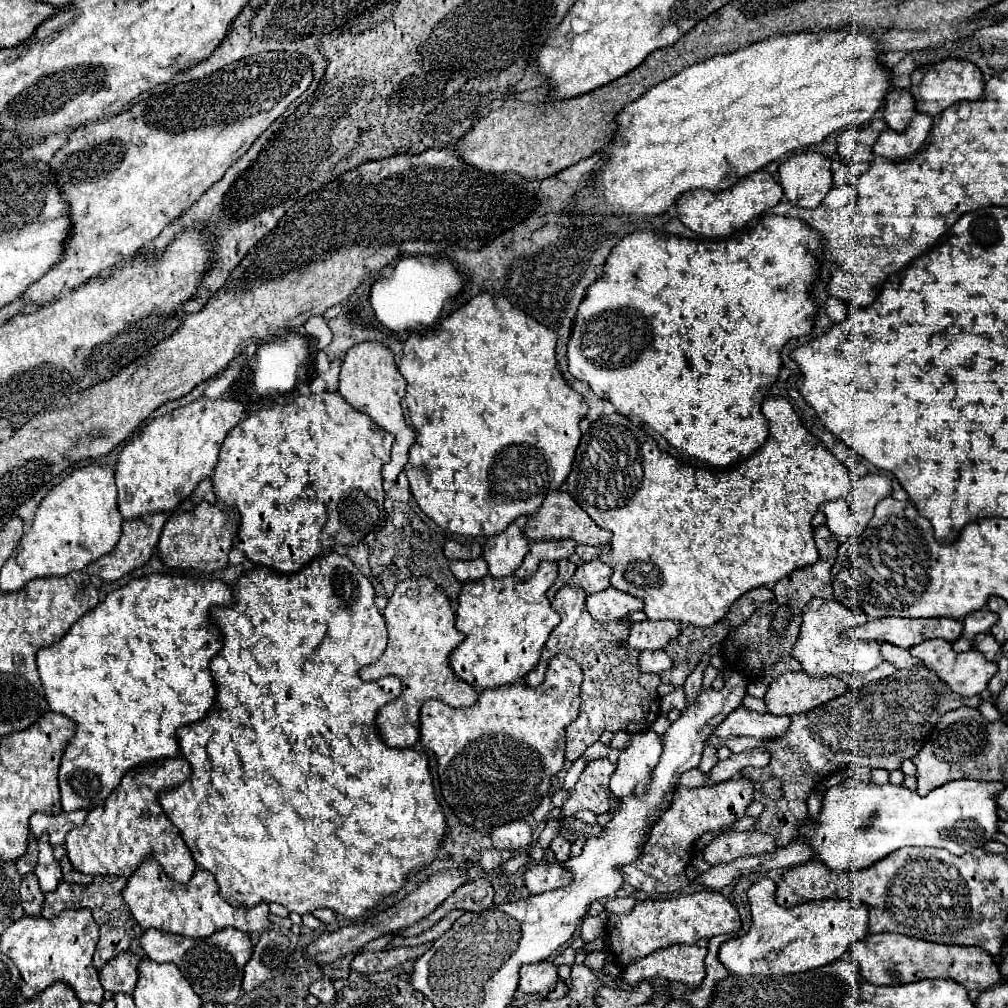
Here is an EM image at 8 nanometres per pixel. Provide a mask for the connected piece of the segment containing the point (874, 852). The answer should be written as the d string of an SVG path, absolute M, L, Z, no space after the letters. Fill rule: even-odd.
M845 779L843 783L827 789L819 817L817 819L807 817L797 831L799 831L799 839L805 839L805 843L813 849L813 859L821 861L831 871L867 869L873 863L887 857L889 853L907 845L941 847L953 855L963 855L977 847L983 847L985 841L989 841L997 833L995 825L999 819L995 815L997 811L995 797L1001 793L1001 787L1003 787L1001 781L983 783L983 781L971 781L971 779L957 779L933 789L925 797L919 797L915 791L903 785L893 785L893 783L875 785L875 783Z

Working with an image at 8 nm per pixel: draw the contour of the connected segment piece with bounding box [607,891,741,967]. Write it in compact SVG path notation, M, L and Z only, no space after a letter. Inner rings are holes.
M699 891L699 893L691 893L691 895L683 895L683 897L675 897L675 899L647 899L645 903L637 903L631 913L627 915L615 915L609 917L607 923L607 935L611 941L611 953L615 955L615 961L621 967L627 967L629 963L647 957L653 951L671 947L671 945L693 945L697 943L701 937L711 939L715 935L725 935L725 933L737 933L741 929L741 921L739 921L739 913L735 909L735 905L731 901L727 901L721 893L715 891Z

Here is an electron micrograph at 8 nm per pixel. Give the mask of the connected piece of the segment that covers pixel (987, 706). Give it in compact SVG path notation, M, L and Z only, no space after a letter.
M983 701L981 706L979 707L980 713L985 717L988 721L995 721L997 719L1001 719L1002 715L997 711L995 705L989 701Z

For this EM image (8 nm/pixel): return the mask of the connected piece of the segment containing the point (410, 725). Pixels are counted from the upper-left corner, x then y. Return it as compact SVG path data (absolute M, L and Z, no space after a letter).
M425 577L401 581L385 611L385 621L389 629L389 643L385 653L373 665L359 671L363 681L372 682L388 675L401 679L401 695L379 709L377 713L377 733L389 745L397 749L409 749L417 743L417 717L423 701L439 699L449 707L469 707L477 701L477 691L467 683L455 679L449 667L451 651L465 639L461 631L455 629L455 615L451 611L445 593Z

